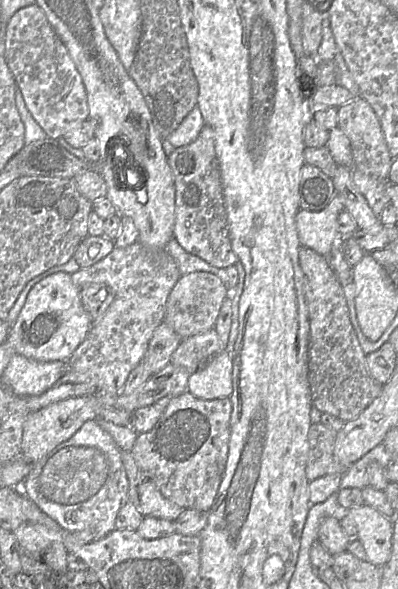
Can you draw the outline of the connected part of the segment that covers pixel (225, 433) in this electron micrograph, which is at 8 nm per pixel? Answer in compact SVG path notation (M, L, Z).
M189 391L170 397L154 427L137 435L131 454L139 470L152 475L171 502L183 509L209 512L227 462L231 411L229 398L204 400Z

